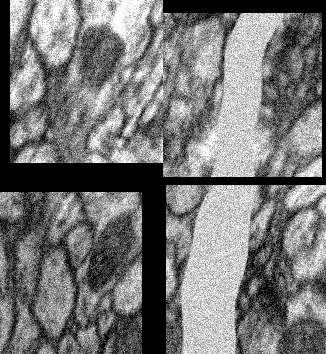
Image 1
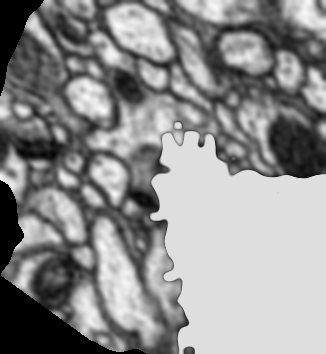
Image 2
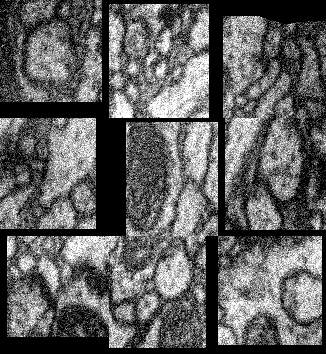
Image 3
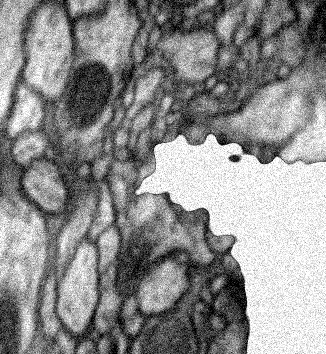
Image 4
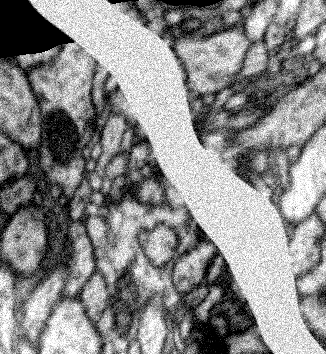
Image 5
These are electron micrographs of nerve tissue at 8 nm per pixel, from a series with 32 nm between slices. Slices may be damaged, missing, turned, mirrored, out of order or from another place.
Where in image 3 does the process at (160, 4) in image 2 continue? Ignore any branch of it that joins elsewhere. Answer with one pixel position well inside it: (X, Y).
(191, 205)

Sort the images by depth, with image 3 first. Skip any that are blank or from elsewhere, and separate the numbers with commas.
3, 1, 5, 4, 2

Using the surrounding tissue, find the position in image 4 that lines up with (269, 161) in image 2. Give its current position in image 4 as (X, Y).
(110, 110)

